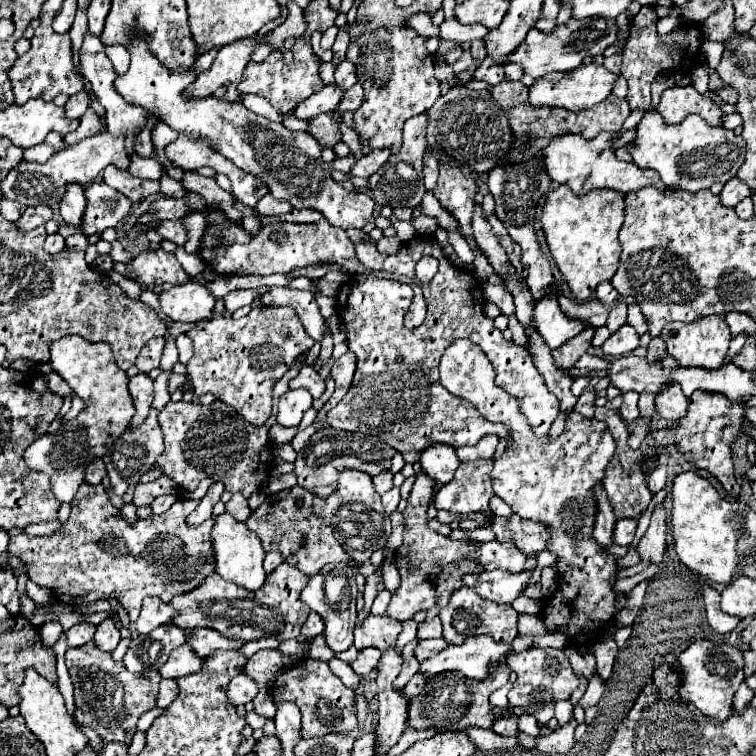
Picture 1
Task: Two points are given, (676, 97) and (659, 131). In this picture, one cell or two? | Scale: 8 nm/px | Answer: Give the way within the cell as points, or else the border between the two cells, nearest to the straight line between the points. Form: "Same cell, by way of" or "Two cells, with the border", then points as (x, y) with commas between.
Two cells, with the border (654, 109), (655, 112), (658, 112), (658, 115), (662, 116), (665, 124), (668, 125), (680, 124), (690, 115), (699, 115), (708, 123)

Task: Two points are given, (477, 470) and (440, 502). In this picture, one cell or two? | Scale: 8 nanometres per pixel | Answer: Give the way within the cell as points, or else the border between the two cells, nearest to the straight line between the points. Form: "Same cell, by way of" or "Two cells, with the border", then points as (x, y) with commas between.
Same cell, by way of (459, 483)

